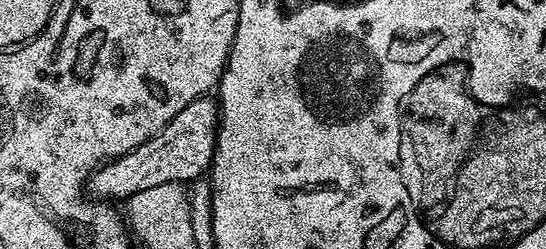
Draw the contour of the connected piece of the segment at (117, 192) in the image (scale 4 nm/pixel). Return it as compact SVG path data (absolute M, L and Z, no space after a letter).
M212 96L187 103L187 107L183 107L183 111L179 111L179 115L175 115L175 119L171 119L171 123L163 126L154 137L147 139L147 143L92 170L87 178L88 196L101 203L121 203L139 191L147 191L147 187L159 187L159 183L198 180L204 174L201 172L204 169L206 172L213 164L218 124L219 105Z

